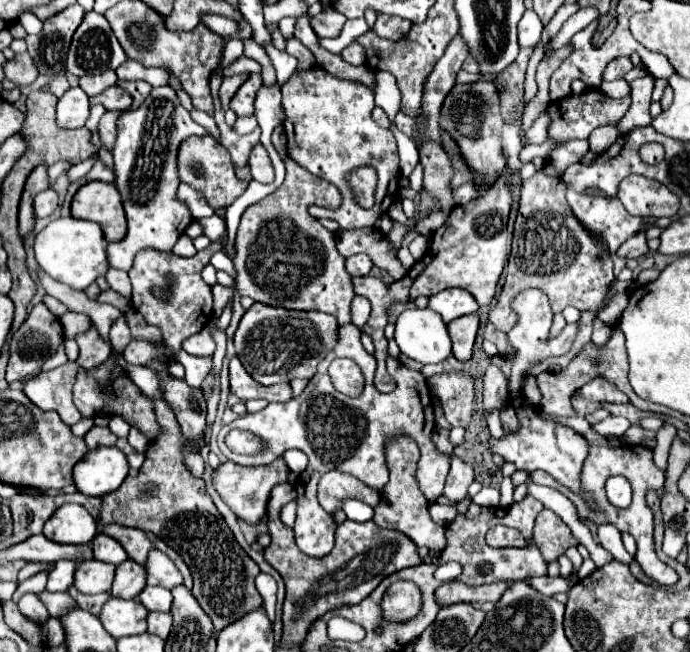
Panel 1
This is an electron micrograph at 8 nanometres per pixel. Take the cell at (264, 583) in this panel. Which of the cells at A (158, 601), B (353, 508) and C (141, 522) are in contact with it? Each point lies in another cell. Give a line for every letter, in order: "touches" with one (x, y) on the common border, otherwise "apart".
A: apart
B: apart
C: touches (258, 590)

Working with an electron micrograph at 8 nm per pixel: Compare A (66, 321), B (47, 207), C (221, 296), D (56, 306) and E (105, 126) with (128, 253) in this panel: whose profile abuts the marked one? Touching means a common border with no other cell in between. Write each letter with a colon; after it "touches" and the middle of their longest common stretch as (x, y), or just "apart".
A: apart
B: apart
C: apart
D: apart
E: touches (115, 129)

